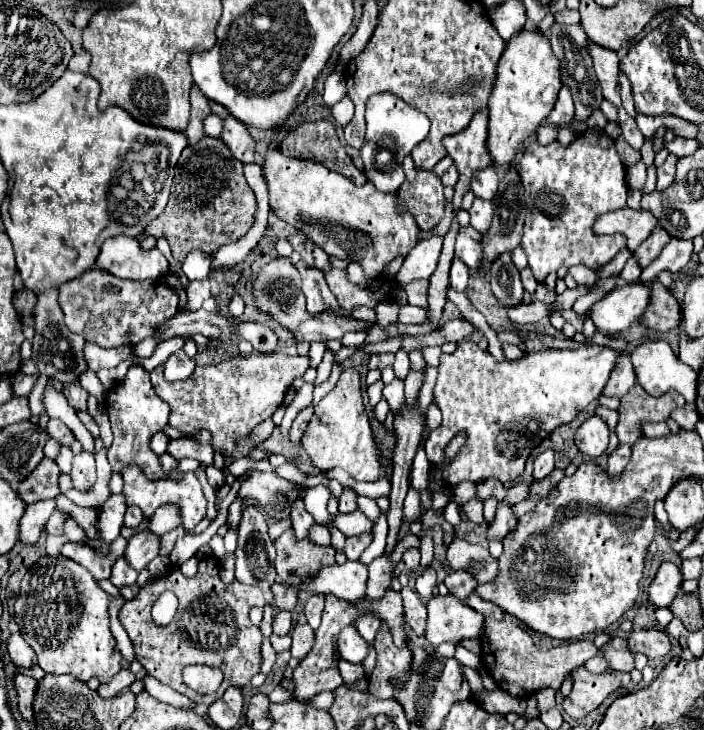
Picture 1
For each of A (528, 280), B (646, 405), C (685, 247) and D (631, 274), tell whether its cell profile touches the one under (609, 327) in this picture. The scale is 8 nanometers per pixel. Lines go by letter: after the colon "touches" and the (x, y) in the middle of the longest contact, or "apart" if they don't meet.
A: apart
B: apart
C: touches (642, 283)
D: touches (628, 283)

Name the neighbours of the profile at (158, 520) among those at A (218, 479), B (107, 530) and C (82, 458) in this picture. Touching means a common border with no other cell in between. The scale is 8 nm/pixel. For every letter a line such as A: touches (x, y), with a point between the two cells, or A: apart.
A: apart
B: apart
C: apart

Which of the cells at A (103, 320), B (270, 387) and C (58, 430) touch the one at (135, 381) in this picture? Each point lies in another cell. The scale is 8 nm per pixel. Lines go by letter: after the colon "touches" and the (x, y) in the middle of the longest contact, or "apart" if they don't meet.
A: apart
B: touches (159, 397)
C: apart

